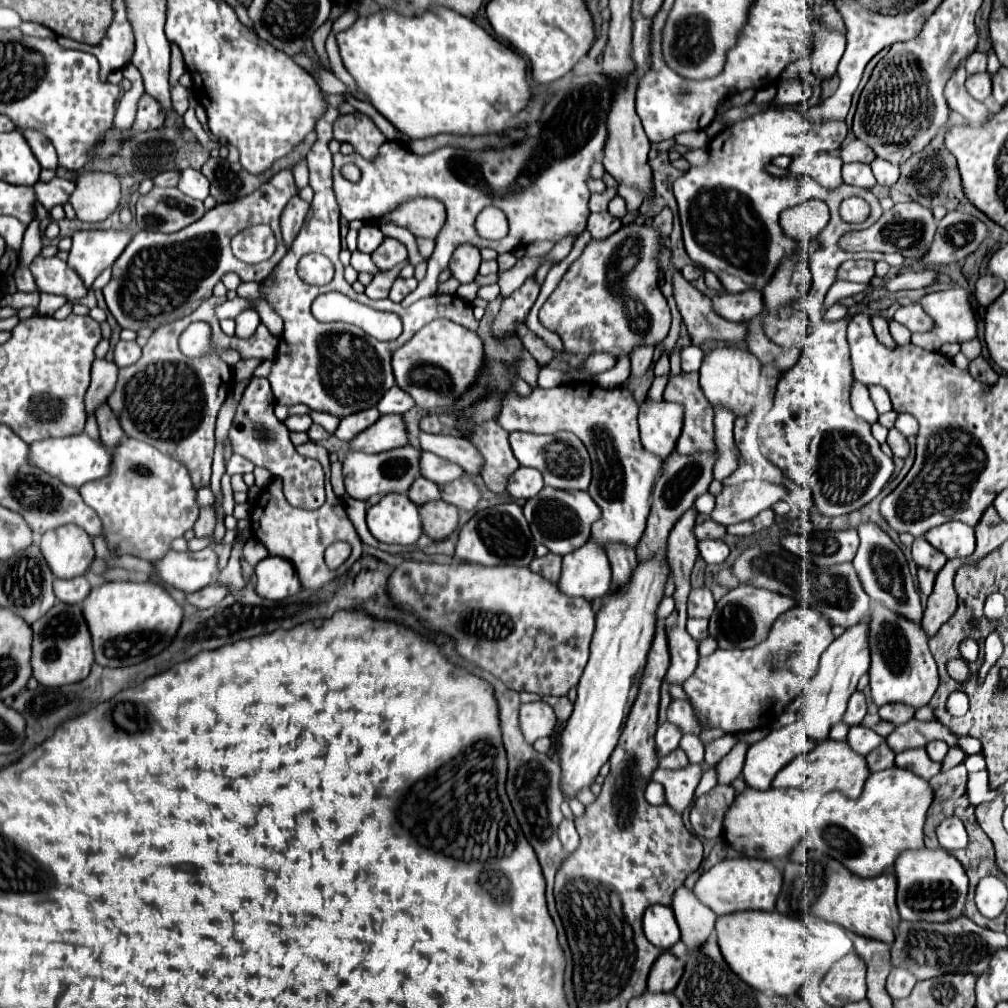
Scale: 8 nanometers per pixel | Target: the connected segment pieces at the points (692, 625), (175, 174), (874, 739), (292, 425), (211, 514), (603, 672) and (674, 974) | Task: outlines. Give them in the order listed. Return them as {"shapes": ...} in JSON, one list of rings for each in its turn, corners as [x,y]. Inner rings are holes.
{"shapes":[[[[689,619],[687,621],[687,631],[689,631],[689,635],[693,637],[693,639],[697,639],[697,641],[701,641],[701,639],[705,639],[707,637],[707,619]]],[[[163,171],[153,179],[157,187],[175,187],[177,181],[179,181],[179,171]]],[[[857,725],[857,727],[851,727],[849,729],[849,735],[847,735],[847,741],[851,745],[851,749],[859,755],[867,755],[869,751],[873,751],[875,747],[879,747],[879,743],[883,741],[883,737],[879,737],[875,731],[863,727],[863,725]]],[[[293,415],[291,419],[285,421],[285,425],[289,431],[307,431],[313,425],[313,421],[309,415]]],[[[209,505],[209,507],[201,509],[201,515],[199,515],[193,531],[195,531],[195,537],[211,537],[213,529],[215,529],[215,509]]],[[[651,559],[647,563],[639,563],[631,583],[621,593],[609,593],[607,601],[603,601],[603,607],[597,615],[597,627],[591,641],[591,655],[589,663],[581,675],[581,681],[577,685],[577,701],[575,709],[565,725],[565,729],[559,735],[559,767],[561,767],[561,793],[565,801],[571,801],[579,795],[581,789],[589,787],[595,777],[599,775],[599,769],[609,761],[611,751],[617,745],[617,739],[621,735],[621,729],[625,725],[627,713],[635,701],[639,677],[643,673],[647,653],[653,641],[655,633],[655,611],[663,597],[663,587],[669,577],[669,567],[663,567],[661,559]]],[[[663,951],[663,957],[659,957],[649,973],[647,991],[651,993],[671,993],[675,985],[679,983],[679,977],[683,973],[683,961],[673,957],[669,951]]]]}

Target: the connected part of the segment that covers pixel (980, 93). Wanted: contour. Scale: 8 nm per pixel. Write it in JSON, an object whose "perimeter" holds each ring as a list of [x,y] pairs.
{"perimeter":[[[989,73],[969,75],[965,81],[965,87],[971,97],[975,97],[977,101],[985,101],[991,95],[991,77]]]}

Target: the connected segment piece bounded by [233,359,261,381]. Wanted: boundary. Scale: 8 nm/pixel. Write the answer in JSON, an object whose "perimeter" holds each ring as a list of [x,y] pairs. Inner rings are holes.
{"perimeter":[[[253,359],[253,361],[239,361],[233,371],[235,371],[235,377],[237,381],[243,381],[243,379],[249,379],[253,375],[253,369],[259,365],[261,361],[259,359]]]}

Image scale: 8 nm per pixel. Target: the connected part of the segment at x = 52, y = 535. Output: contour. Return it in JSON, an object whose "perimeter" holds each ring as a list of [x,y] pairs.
{"perimeter":[[[63,525],[47,531],[41,537],[41,553],[55,577],[61,579],[85,575],[95,559],[91,537],[77,525]]]}

